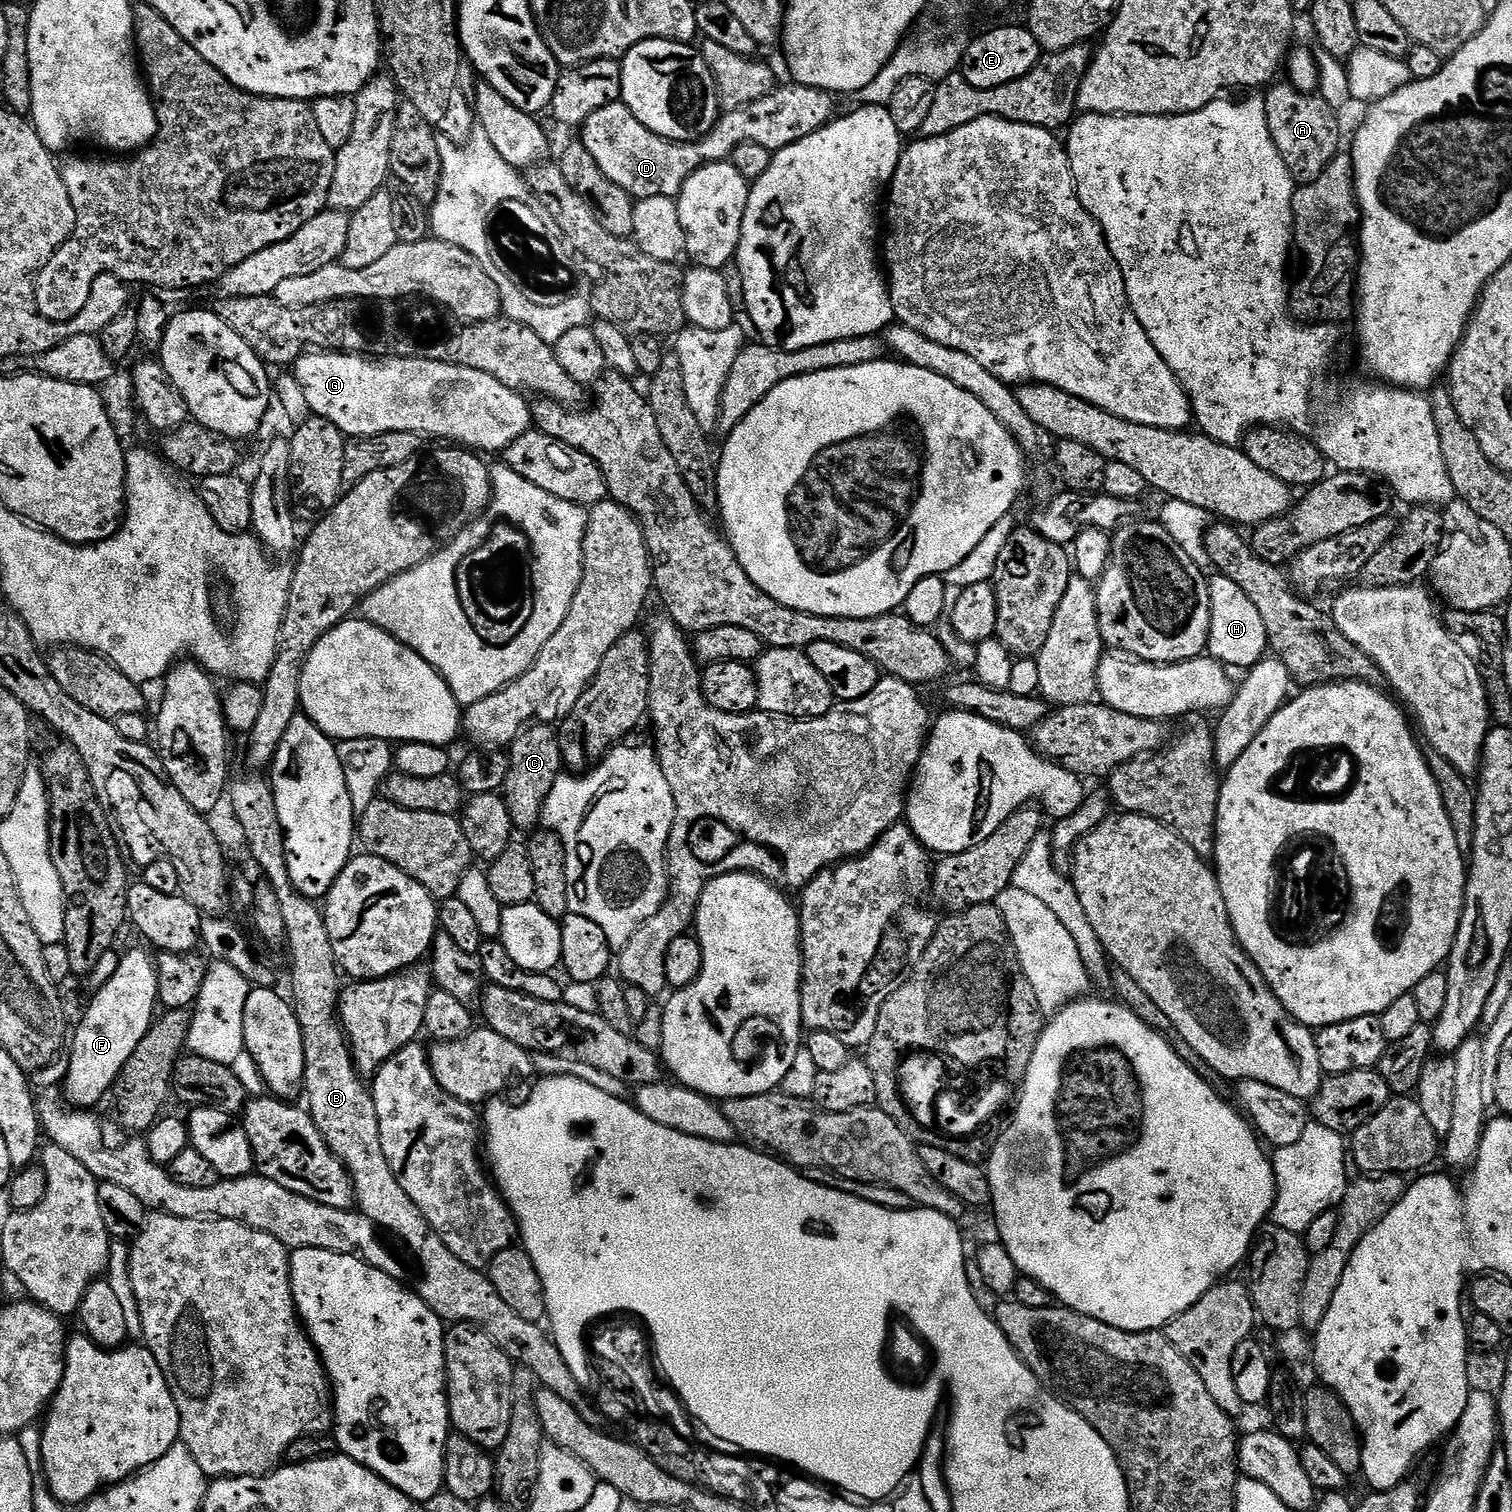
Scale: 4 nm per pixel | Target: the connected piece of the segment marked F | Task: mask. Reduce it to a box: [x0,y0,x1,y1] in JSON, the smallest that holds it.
[62,948,158,1109]

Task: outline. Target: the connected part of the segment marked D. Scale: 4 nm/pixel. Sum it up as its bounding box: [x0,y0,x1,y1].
[578,83,837,201]

